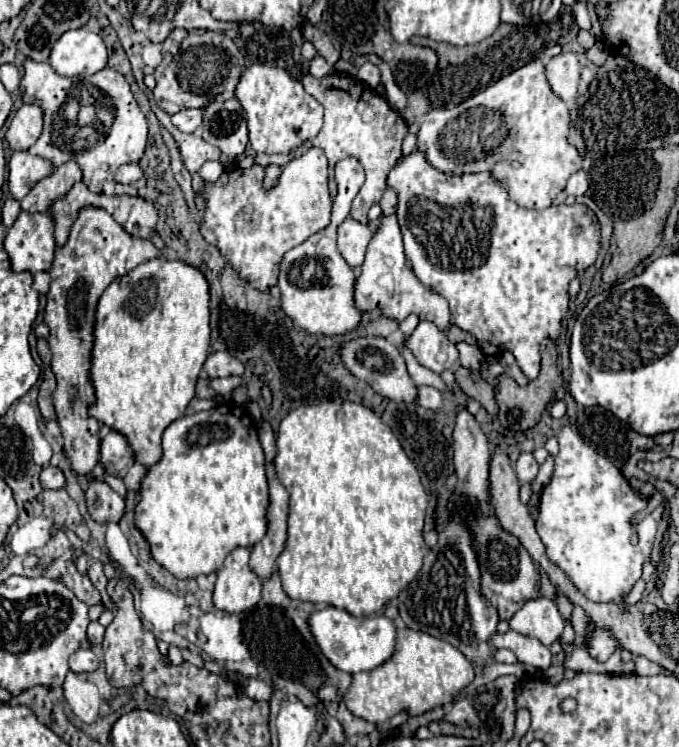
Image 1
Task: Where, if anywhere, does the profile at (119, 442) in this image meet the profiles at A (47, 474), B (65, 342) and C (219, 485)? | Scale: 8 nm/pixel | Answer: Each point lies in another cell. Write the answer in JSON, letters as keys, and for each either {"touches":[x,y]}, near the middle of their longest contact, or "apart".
{"A":"apart","B":{"touches":[99,452]},"C":"apart"}

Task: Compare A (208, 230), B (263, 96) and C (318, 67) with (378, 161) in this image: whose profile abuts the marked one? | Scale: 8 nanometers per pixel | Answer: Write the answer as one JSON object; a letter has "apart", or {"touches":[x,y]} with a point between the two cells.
{"A":{"touches":[327,171]},"B":{"touches":[319,103]},"C":{"touches":[318,77]}}

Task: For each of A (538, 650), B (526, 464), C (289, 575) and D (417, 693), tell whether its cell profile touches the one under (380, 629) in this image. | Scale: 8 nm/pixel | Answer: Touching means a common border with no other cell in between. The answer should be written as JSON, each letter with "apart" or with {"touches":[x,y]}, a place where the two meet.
{"A":"apart","B":"apart","C":{"touches":[348,611]},"D":{"touches":[386,657]}}

